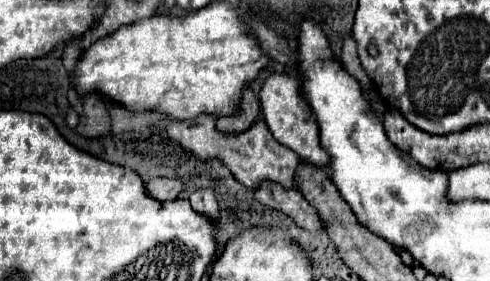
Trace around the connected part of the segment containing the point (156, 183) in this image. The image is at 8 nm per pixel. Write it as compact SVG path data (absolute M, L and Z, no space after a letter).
M154 178L150 182L144 184L146 194L150 194L154 200L166 202L166 200L176 200L180 190L182 190L182 182L178 178Z

